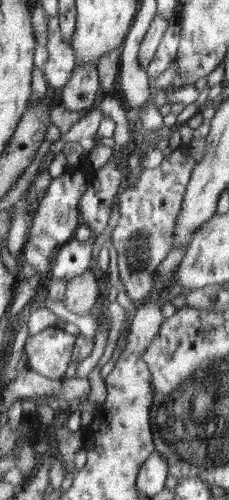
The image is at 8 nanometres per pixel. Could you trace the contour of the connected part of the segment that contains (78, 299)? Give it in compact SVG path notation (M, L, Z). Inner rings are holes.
M87 270L66 282L64 299L61 300L62 304L74 313L90 314L100 294L100 284L97 283L95 277L92 271Z

